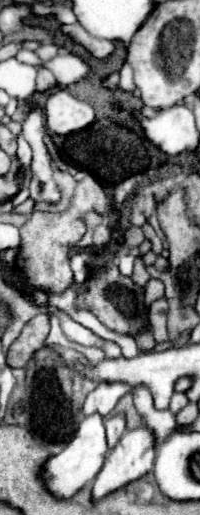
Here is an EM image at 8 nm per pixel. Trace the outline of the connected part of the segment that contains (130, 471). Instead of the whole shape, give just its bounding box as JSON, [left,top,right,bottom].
[93,427,155,499]

